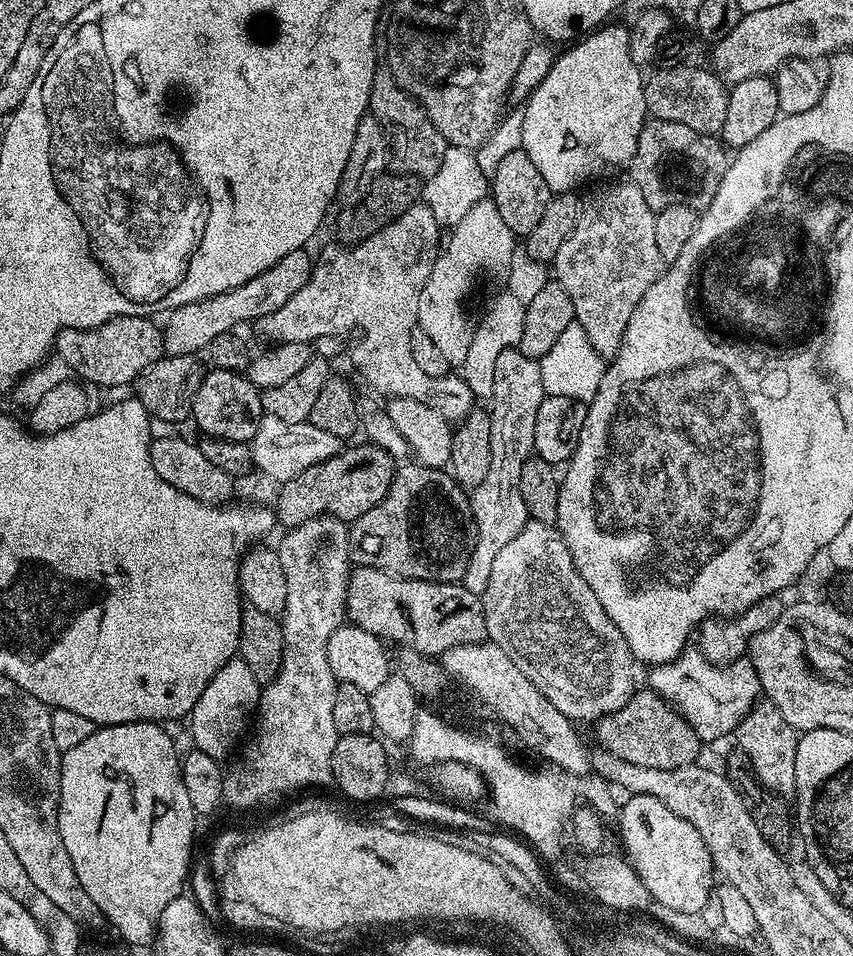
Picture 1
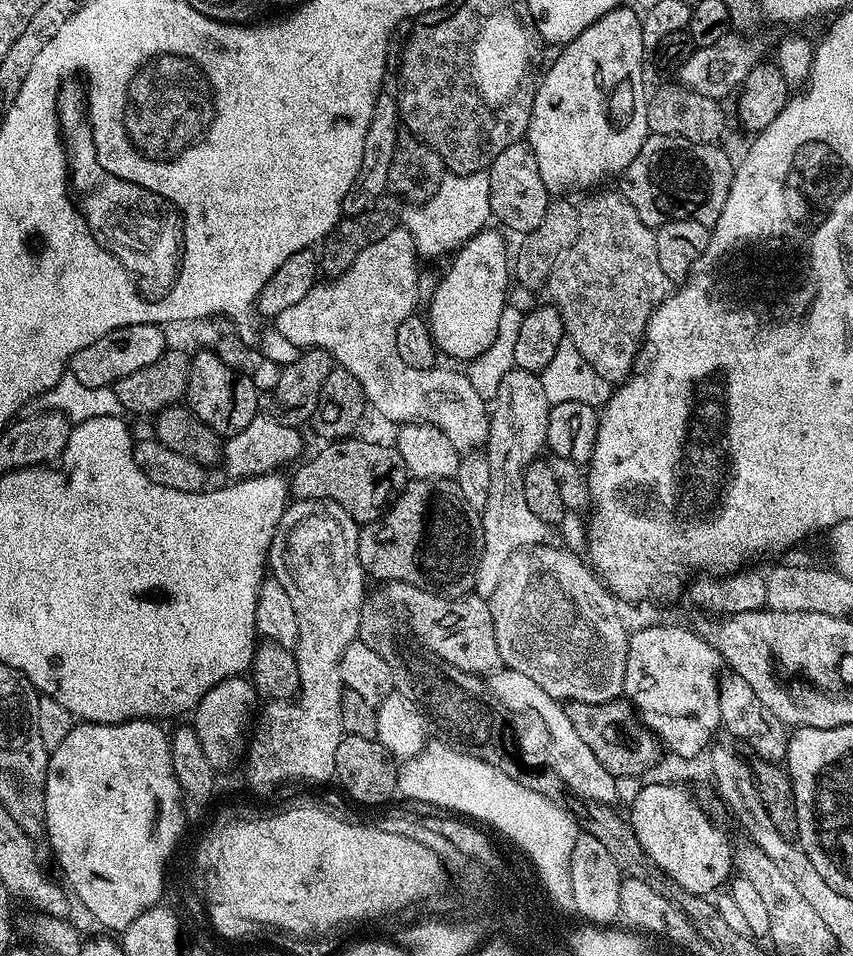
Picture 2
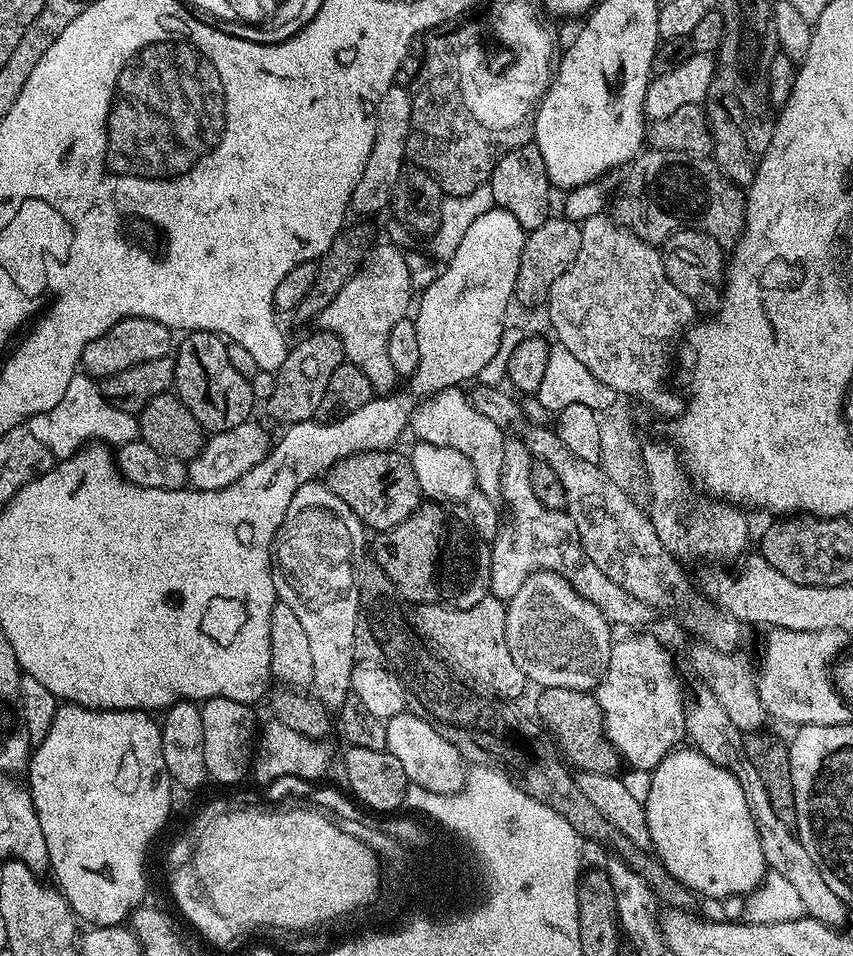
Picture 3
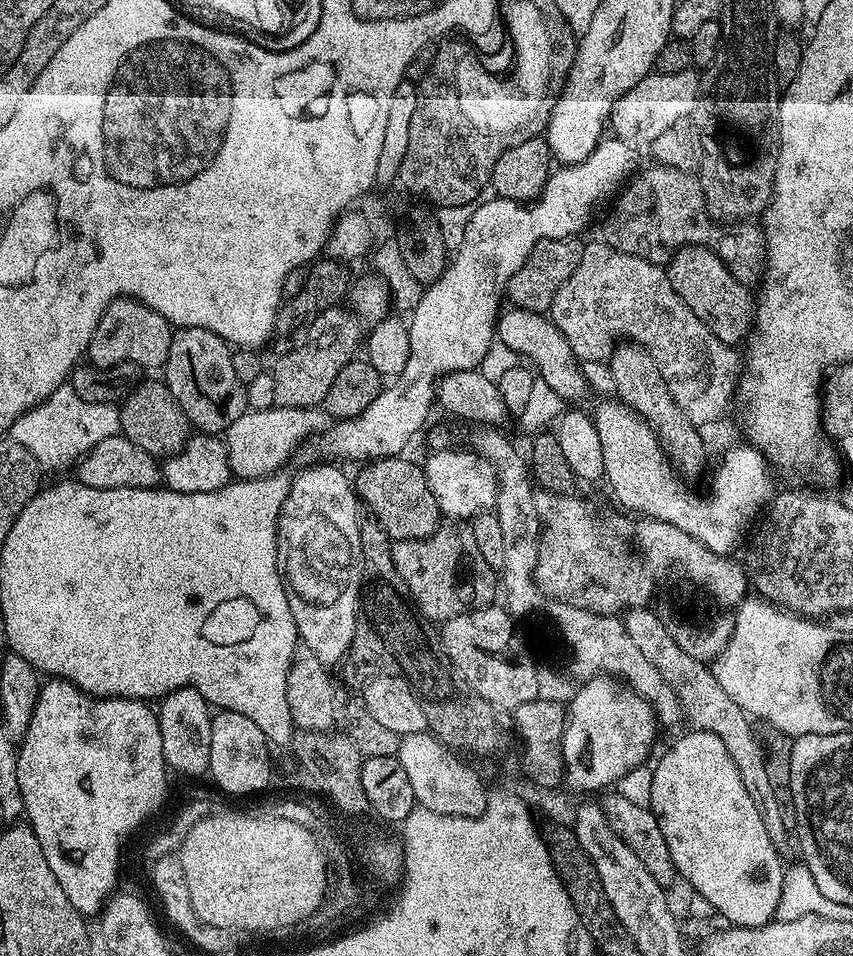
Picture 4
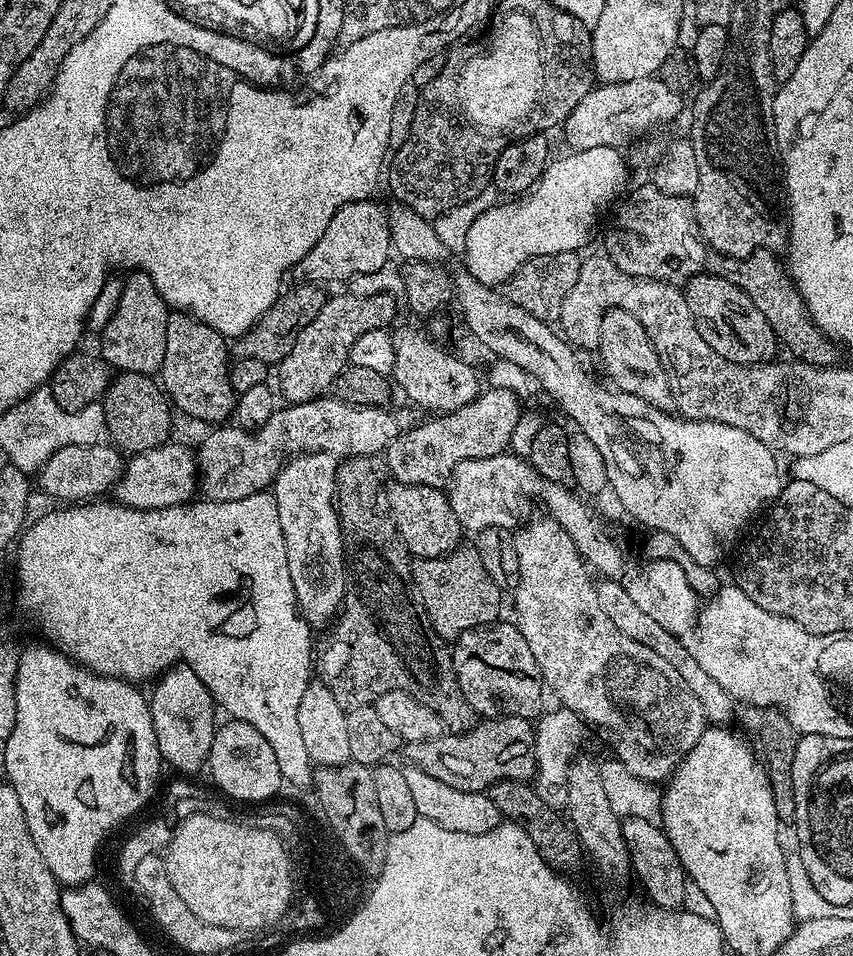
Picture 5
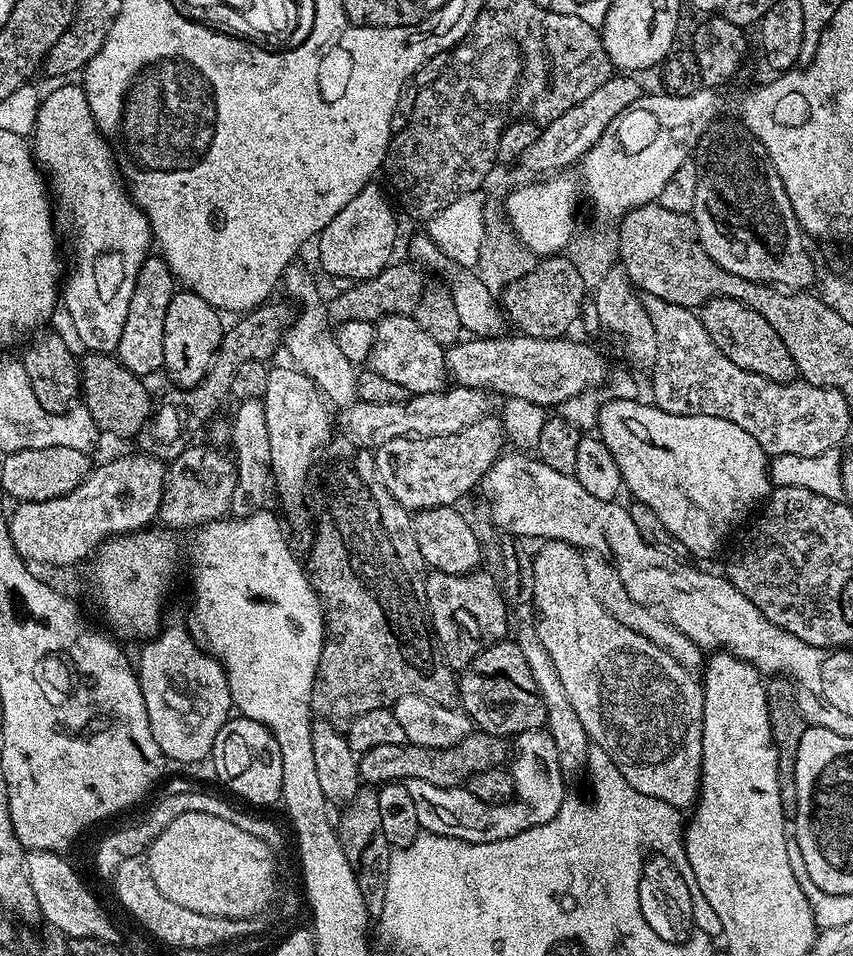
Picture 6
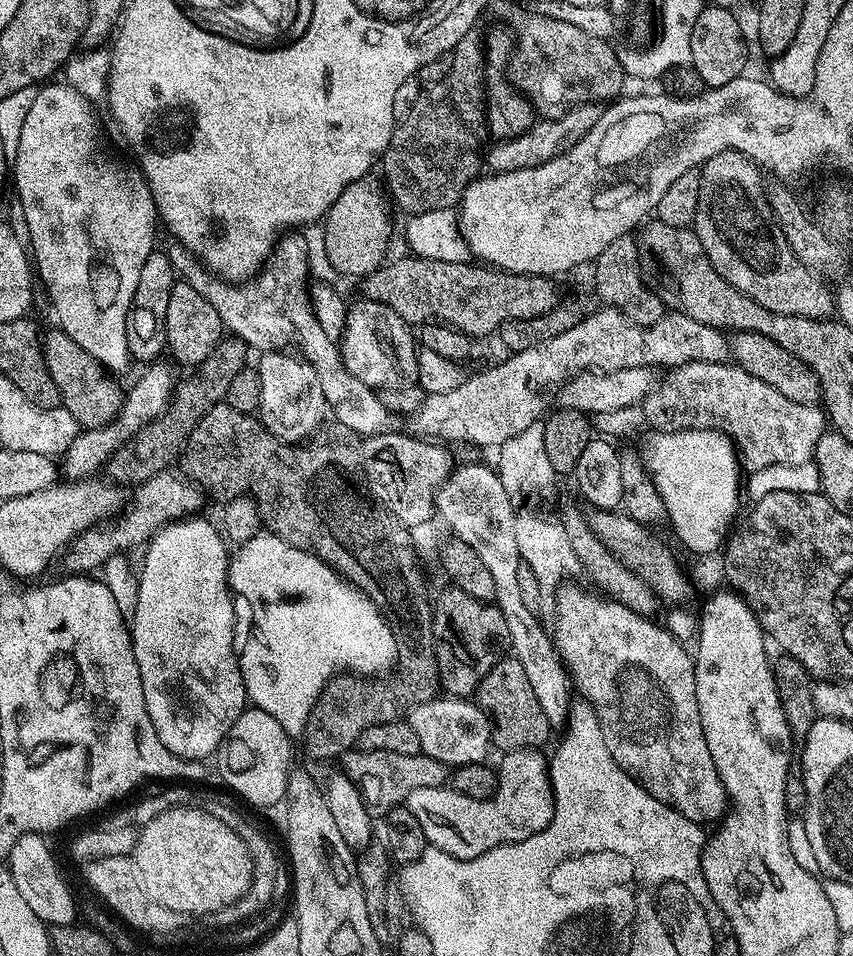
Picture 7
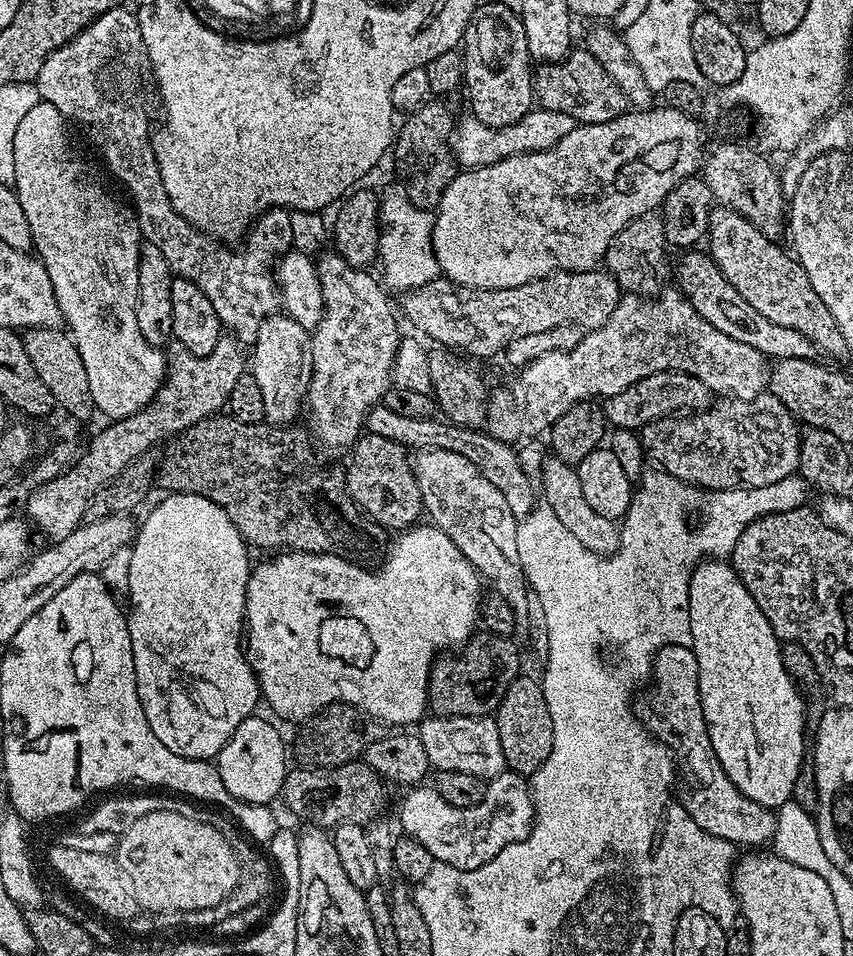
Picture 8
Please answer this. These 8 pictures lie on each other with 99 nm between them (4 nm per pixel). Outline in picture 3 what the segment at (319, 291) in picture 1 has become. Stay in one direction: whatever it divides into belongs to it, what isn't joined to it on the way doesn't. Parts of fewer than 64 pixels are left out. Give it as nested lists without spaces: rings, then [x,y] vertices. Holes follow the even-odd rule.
[[[379,244],[369,251],[354,278],[338,290],[330,306],[320,312],[318,324],[323,331],[332,332],[340,339],[347,363],[358,366],[358,370],[370,378],[377,393],[387,394],[397,387],[398,377],[394,362],[390,362],[386,342],[390,342],[394,322],[409,315],[414,304],[414,292],[412,296],[412,272],[408,269],[407,258],[394,245]],[[463,387],[443,388],[415,405],[410,421],[410,432],[416,435],[417,441],[434,446],[450,446],[450,450],[458,450],[458,454],[466,454],[470,458],[470,466],[476,471],[476,487],[486,498],[499,501],[500,483],[502,482],[502,466],[505,429],[498,427],[490,418],[472,404],[472,397]]]

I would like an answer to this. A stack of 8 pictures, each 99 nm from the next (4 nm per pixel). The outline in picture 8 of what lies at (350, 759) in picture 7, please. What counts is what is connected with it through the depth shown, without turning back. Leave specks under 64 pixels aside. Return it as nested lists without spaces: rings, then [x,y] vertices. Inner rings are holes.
[[[353,758],[349,764],[337,768],[306,768],[296,766],[284,777],[280,796],[284,804],[308,826],[325,830],[337,824],[351,822],[361,826],[375,821],[384,808],[385,781],[363,759]]]

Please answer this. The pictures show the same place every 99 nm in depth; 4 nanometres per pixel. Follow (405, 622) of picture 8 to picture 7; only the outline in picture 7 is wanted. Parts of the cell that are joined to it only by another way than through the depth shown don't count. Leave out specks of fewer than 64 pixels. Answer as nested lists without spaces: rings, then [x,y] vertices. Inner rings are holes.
[[[261,530],[256,536],[250,538],[249,541],[241,543],[239,547],[231,553],[228,562],[228,583],[231,591],[235,593],[239,599],[241,596],[246,603],[253,604],[254,607],[260,608],[260,617],[256,620],[256,640],[250,641],[245,648],[241,647],[238,652],[240,674],[242,676],[242,682],[244,683],[245,697],[247,697],[255,707],[266,710],[266,714],[270,714],[270,718],[276,719],[278,726],[285,728],[288,733],[303,733],[314,702],[319,698],[320,691],[328,685],[328,681],[332,679],[334,674],[351,674],[361,678],[372,678],[375,677],[375,672],[388,672],[391,668],[393,671],[394,665],[398,660],[396,636],[392,633],[393,625],[389,623],[384,613],[374,606],[372,600],[369,599],[360,588],[355,588],[349,580],[341,578],[329,564],[325,563],[324,560],[319,560],[314,553],[303,552],[300,548],[290,546],[290,542],[278,538],[273,532]]]

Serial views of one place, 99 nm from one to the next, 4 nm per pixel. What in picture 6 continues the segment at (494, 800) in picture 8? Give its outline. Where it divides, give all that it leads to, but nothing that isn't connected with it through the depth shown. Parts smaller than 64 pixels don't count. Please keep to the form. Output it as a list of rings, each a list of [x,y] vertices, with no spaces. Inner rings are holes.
[[[547,730],[541,731],[539,736],[540,749],[536,756],[524,756],[514,767],[512,777],[516,795],[509,803],[487,804],[474,798],[474,794],[470,794],[464,786],[430,786],[430,782],[422,782],[422,778],[407,781],[410,802],[414,802],[414,810],[418,810],[421,829],[433,836],[454,838],[467,844],[489,844],[502,842],[502,838],[514,838],[514,834],[522,834],[537,824],[550,822],[554,814],[558,814],[566,795],[566,773],[560,769],[554,738],[550,738]]]

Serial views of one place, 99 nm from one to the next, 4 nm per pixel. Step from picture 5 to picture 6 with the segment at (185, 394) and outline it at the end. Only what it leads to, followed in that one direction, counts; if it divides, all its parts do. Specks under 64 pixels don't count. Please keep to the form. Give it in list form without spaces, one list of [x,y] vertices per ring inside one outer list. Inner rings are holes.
[[[177,290],[170,298],[170,306],[166,309],[166,330],[162,334],[163,371],[168,372],[175,387],[192,388],[206,378],[226,331],[226,324],[220,319],[222,316],[218,309],[198,294]]]

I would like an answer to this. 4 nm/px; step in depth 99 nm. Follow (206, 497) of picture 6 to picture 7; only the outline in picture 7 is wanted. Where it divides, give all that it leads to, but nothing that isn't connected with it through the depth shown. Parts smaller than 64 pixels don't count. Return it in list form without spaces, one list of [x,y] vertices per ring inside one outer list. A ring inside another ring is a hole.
[[[165,470],[139,485],[131,493],[122,511],[111,522],[101,522],[94,528],[88,528],[64,549],[64,572],[68,574],[92,574],[103,569],[111,556],[131,553],[131,548],[139,549],[174,520],[191,517],[203,506],[206,496],[197,485],[181,478],[175,471]],[[176,476],[177,477],[176,477]],[[180,479],[180,480],[179,480]],[[140,544],[140,545],[139,545]]]

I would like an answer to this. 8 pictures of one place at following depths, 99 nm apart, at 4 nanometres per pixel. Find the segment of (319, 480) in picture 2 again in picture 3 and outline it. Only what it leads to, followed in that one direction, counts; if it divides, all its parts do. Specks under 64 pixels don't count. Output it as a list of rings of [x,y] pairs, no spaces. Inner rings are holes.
[[[396,451],[359,452],[336,461],[326,472],[328,488],[334,490],[338,494],[338,498],[342,498],[342,502],[346,502],[346,506],[350,506],[350,510],[354,510],[356,517],[364,523],[365,529],[372,531],[373,528],[373,533],[376,534],[390,530],[394,526],[398,526],[398,522],[410,518],[410,514],[414,514],[414,510],[422,503],[418,474],[414,474],[411,459],[405,453],[403,456],[402,453]]]

